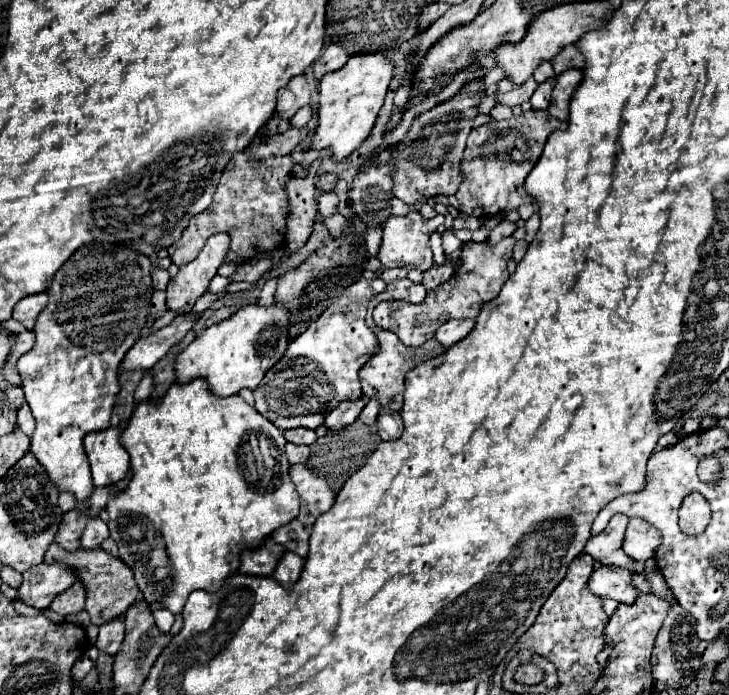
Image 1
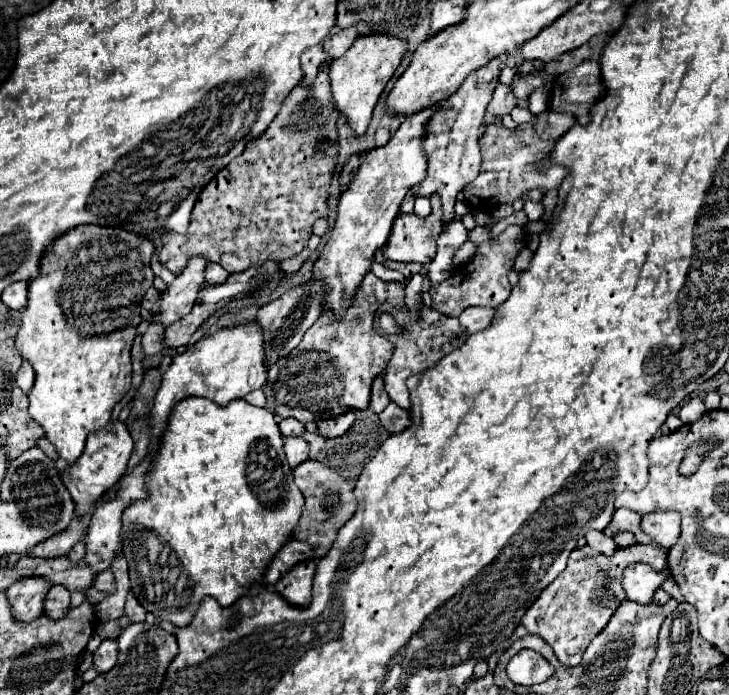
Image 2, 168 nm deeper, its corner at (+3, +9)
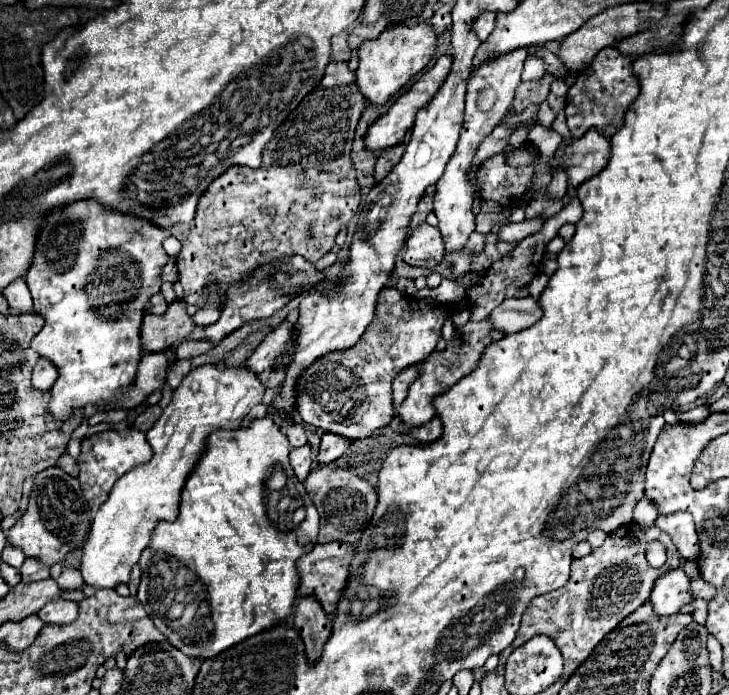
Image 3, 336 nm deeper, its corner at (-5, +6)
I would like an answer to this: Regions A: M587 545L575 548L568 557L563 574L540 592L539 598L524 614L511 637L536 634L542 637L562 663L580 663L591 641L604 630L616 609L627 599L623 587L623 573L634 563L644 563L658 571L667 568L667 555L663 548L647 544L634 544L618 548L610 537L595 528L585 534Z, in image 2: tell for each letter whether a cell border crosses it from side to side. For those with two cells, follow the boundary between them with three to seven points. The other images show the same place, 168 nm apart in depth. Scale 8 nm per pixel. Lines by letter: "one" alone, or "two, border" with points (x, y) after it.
A: two, border (587, 544), (605, 555), (610, 555), (617, 547)

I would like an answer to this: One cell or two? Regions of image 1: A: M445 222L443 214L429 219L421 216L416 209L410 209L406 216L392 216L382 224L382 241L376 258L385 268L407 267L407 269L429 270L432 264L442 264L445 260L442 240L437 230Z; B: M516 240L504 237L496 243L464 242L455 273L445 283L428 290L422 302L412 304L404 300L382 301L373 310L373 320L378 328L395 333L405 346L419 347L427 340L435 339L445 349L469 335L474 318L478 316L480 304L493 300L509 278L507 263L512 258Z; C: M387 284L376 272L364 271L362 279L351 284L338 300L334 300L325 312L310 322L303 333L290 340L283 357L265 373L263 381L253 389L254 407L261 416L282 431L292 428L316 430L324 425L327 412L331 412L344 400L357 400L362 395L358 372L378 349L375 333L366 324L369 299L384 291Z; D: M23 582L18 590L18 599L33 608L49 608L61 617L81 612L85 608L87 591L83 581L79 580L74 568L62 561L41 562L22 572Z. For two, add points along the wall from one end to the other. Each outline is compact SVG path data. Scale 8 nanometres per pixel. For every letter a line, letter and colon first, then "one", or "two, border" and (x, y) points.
A: two, border (435, 232), (429, 236), (428, 240), (434, 262)
B: two, border (473, 319), (447, 319), (435, 330), (432, 338)
C: one
D: two, border (78, 580), (61, 591), (48, 606)

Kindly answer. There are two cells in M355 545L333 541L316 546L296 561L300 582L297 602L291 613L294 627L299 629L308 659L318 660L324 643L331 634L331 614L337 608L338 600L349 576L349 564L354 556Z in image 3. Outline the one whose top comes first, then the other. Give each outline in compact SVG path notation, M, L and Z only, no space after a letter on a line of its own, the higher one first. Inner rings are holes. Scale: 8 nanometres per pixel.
M333 541L325 544L317 543L316 546L301 556L296 561L296 569L300 582L297 589L297 597L316 597L320 601L324 611L331 615L337 608L338 600L349 576L349 564L354 556L355 545Z
M297 597L291 616L294 627L300 631L308 659L318 660L331 634L331 615L316 597Z

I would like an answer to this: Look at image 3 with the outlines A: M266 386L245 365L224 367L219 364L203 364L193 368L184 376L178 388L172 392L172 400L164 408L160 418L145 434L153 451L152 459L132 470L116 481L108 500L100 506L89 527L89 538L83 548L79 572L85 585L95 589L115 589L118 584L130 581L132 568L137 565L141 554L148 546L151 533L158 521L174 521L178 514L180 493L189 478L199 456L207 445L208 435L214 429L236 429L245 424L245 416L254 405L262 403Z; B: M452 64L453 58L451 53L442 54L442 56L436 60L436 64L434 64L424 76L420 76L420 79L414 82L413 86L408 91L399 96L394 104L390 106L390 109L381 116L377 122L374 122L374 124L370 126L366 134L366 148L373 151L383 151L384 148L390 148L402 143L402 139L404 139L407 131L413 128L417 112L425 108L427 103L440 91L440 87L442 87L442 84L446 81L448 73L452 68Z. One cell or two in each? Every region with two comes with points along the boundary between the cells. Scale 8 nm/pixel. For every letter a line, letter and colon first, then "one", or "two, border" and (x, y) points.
A: one
B: one

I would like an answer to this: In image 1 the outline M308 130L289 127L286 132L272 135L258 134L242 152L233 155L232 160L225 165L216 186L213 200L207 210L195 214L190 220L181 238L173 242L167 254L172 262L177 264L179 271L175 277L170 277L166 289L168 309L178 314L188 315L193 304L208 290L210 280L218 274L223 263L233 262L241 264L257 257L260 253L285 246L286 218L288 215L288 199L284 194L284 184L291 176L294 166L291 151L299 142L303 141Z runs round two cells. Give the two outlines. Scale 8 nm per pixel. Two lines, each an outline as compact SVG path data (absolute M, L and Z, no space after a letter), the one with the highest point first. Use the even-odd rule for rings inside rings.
M289 127L282 134L258 134L242 152L233 155L221 172L209 208L201 214L195 214L183 230L181 238L169 246L166 253L172 262L178 267L188 264L198 256L207 239L219 232L227 232L230 236L229 253L225 263L241 264L262 252L285 246L288 199L284 194L284 184L289 180L295 164L290 156L291 151L303 141L307 132L305 127Z
M219 232L217 235L211 235L201 251L198 252L198 256L179 267L179 271L175 277L170 277L169 283L166 289L167 306L168 309L173 310L178 314L188 315L192 310L193 304L200 299L208 290L208 284L210 280L218 274L219 268L225 263L227 254L229 253L230 236L227 232Z

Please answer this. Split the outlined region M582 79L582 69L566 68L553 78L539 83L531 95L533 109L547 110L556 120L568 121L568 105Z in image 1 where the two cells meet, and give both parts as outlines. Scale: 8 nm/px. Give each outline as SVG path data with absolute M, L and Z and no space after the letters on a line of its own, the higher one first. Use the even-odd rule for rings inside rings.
M566 68L556 77L557 81L552 90L551 101L546 110L556 120L568 121L568 105L572 93L575 93L576 85L579 85L582 79L582 69Z
M553 76L553 78L549 78L544 82L539 83L535 93L531 95L531 107L533 109L543 109L549 106L551 101L552 90L555 87L555 83L557 81L557 77Z

